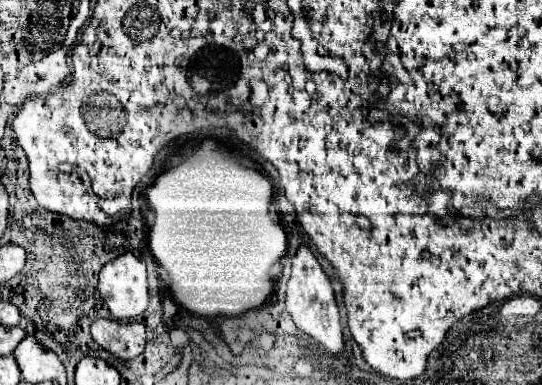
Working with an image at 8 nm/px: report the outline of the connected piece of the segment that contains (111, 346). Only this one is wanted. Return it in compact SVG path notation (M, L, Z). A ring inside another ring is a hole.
M95 319L91 323L91 335L119 359L133 359L145 349L145 327L137 321Z

